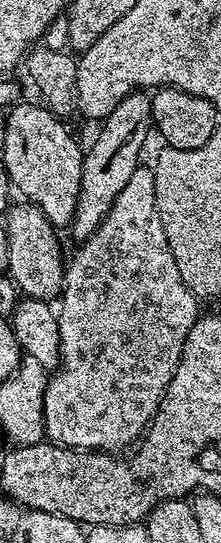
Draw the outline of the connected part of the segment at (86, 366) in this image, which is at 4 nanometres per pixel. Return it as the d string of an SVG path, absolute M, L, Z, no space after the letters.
M142 164L135 172L131 172L131 180L123 187L123 192L115 196L107 216L99 224L95 233L80 243L77 255L68 259L65 266L64 289L59 295L57 323L59 324L59 352L61 361L57 369L48 375L48 382L43 396L43 416L45 417L45 438L58 446L72 446L74 450L120 451L120 446L132 447L145 433L153 415L157 413L157 405L171 376L179 364L179 356L183 352L183 344L187 340L187 332L195 325L199 317L199 299L197 295L183 284L183 276L179 276L179 264L175 264L175 256L171 256L171 244L167 244L167 232L163 232L163 220L160 219L157 197L155 196L155 174L148 165Z

